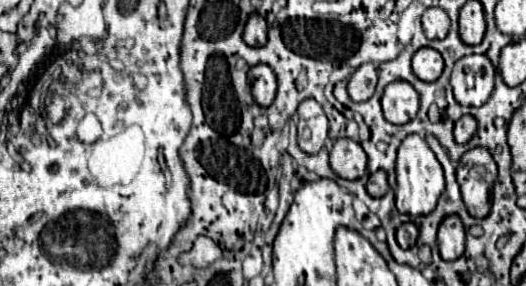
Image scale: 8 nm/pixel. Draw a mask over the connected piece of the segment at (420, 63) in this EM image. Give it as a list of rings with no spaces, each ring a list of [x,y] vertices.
[[[422,47],[412,57],[412,69],[422,81],[436,81],[444,69],[444,59],[432,47]]]

